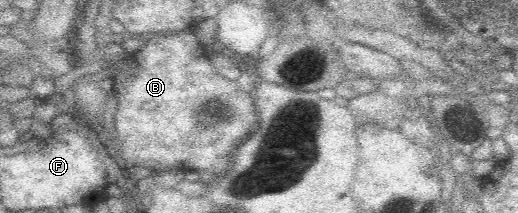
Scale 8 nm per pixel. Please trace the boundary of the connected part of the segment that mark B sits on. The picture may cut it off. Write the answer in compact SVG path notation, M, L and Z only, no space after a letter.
M192 31L156 33L116 68L112 88L115 99L111 105L114 108L114 102L118 102L118 110L114 112L115 124L98 140L105 152L124 158L119 161L127 173L133 168L144 167L153 171L176 168L182 172L204 170L205 173L224 175L228 168L232 168L236 148L260 128L251 87L244 82L236 84L222 78L202 50L202 44Z

